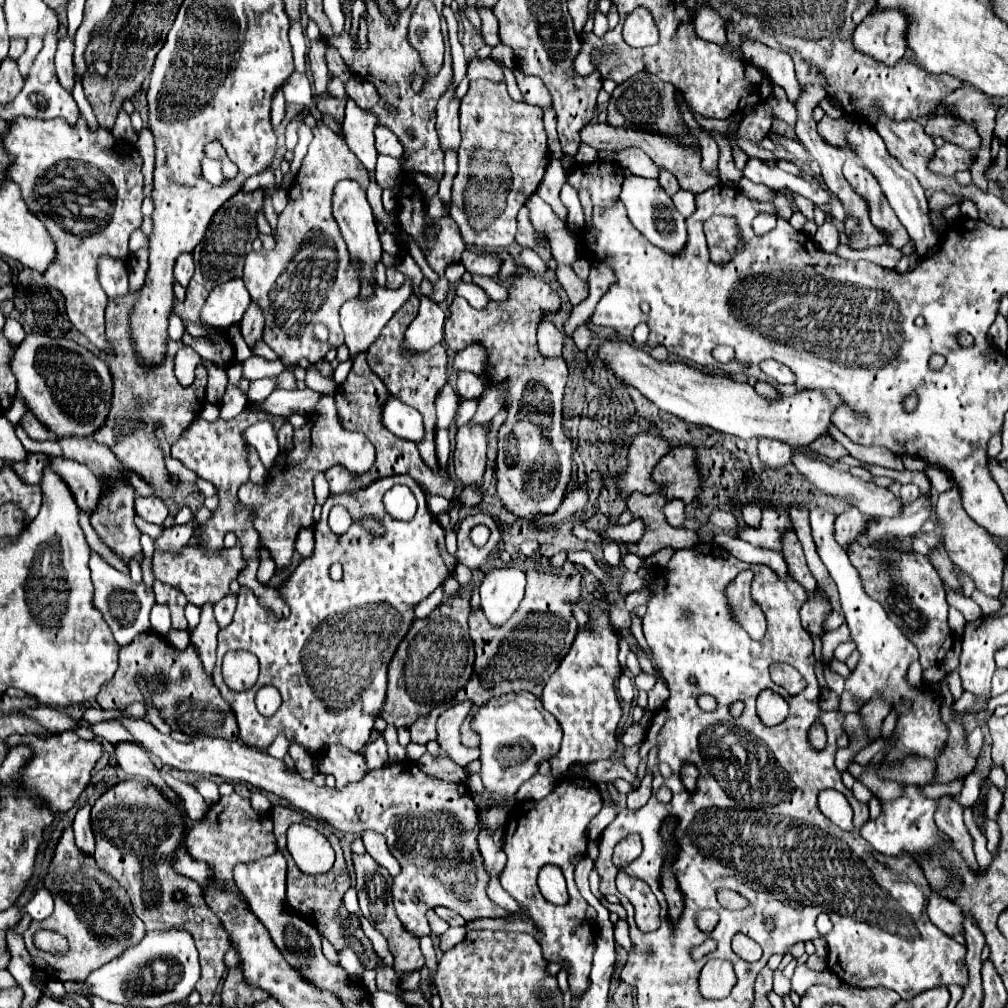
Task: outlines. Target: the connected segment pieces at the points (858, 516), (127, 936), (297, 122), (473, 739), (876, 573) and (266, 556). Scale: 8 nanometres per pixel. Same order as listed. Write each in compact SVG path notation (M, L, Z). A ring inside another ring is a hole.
M850 508L836 518L836 540L842 548L848 548L852 542L862 538L868 530L870 518L864 516L858 508Z
M72 828L64 830L56 846L56 854L50 864L44 886L54 896L54 912L50 918L42 922L32 922L32 926L22 934L26 948L34 960L34 966L44 974L60 978L62 982L84 980L88 972L100 968L102 964L106 964L108 960L116 958L120 952L142 940L146 930L142 920L134 914L128 894L124 892L124 888L120 888L116 880L112 880L112 876L100 872L98 864L92 858L80 856L80 852L76 852ZM36 930L54 930L62 934L68 940L68 952L50 954L36 948L34 946Z
M296 116L290 124L288 124L288 128L286 128L286 148L288 150L294 150L294 146L296 146L296 142L298 142L298 128L302 126L302 118L300 116Z
M471 712L465 718L461 726L461 741L466 747L476 747L479 745L479 736L471 729Z
M852 544L852 548L848 548L848 556L854 568L860 572L868 596L878 600L884 608L890 608L890 620L918 648L922 668L938 664L944 652L954 644L954 636L946 622L948 602L942 580L928 558L914 552L880 552L874 546L862 544Z
M262 548L262 554L260 554L260 566L258 566L258 574L256 574L256 578L258 578L258 582L260 582L262 586L268 586L272 574L274 574L274 560L272 560L270 552L268 552L266 548Z

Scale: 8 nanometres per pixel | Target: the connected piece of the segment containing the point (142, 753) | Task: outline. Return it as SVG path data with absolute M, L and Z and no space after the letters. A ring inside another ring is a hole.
M118 742L114 744L114 754L116 754L116 760L118 760L118 766L130 774L130 776L144 776L144 778L150 778L158 788L164 788L164 792L168 792L168 796L172 796L172 800L176 800L176 804L180 804L178 796L166 786L166 782L162 780L160 776L160 770L152 764L148 752L138 746L138 744L130 744L130 742Z

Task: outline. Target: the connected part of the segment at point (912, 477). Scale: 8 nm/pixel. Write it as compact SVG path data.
M910 472L908 476L894 476L896 482L900 484L916 484L920 488L920 492L932 492L932 486L930 486L930 480L926 478L924 472Z

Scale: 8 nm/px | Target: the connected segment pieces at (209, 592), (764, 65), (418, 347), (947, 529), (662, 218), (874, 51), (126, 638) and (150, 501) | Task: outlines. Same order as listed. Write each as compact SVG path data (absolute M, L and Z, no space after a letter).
M236 544L230 550L220 550L216 552L216 556L208 556L208 552L204 552L202 548L196 546L188 546L182 550L182 554L174 556L174 554L160 554L156 552L152 558L154 564L154 576L170 586L176 586L188 596L188 602L202 606L206 602L216 604L218 600L222 600L228 594L228 586L232 580L238 578L238 574L246 568L246 560L242 556L242 548L240 544Z
M742 40L740 44L742 52L744 52L744 60L758 66L760 70L768 72L768 76L786 90L788 100L796 100L796 96L800 96L800 88L798 88L798 80L794 74L794 64L792 58L786 52L778 52L758 40Z
M420 298L420 312L408 326L404 348L410 348L412 352L424 352L442 342L444 318L446 316L440 312L438 304L432 304L428 298Z
M952 488L952 490L938 496L936 524L938 524L938 528L944 536L944 548L948 550L950 560L974 578L976 589L991 597L991 595L995 595L995 590L1002 590L1005 557L994 542L992 544L986 542L986 540L990 540L990 536L984 528L980 528L976 522L966 522L966 520L970 520L970 518L964 516L964 508L960 504L958 488Z
M626 172L626 180L622 184L622 192L620 192L620 200L628 210L628 218L630 222L658 248L662 248L664 252L676 256L684 250L686 240L688 240L688 232L686 232L686 218L674 208L670 196L660 188L658 180L648 180L648 178L640 178L634 176L630 172Z
M878 10L864 18L854 32L856 50L892 66L906 52L908 20L898 10Z
M90 556L90 570L92 570L92 584L94 584L94 606L102 612L104 620L108 622L116 642L120 646L130 644L138 634L144 634L150 630L148 614L154 606L154 592L144 582L136 584L130 576L116 572L112 566L108 566L100 556Z
M136 498L136 514L150 524L162 526L168 516L168 508L158 498Z

